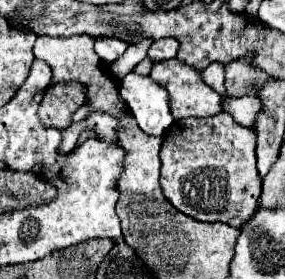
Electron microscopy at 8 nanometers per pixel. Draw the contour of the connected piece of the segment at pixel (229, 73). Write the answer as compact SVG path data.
M246 58L226 64L226 92L230 96L254 96L254 86L264 82L264 78L268 78L266 72L252 68Z

